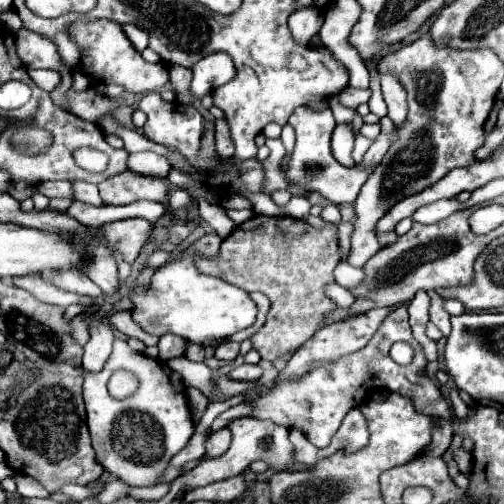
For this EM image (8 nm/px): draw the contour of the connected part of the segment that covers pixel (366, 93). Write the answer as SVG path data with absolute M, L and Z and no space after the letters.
M346 87L344 91L340 91L340 101L342 101L346 107L352 107L352 109L356 109L356 107L362 105L362 103L368 103L368 99L370 99L370 89L360 91L360 89Z

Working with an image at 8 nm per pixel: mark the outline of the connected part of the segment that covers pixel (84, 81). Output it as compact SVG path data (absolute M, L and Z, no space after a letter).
M74 71L72 73L72 87L70 87L70 91L74 91L74 93L80 93L80 91L84 91L88 85L90 85L90 79L82 73L82 71Z

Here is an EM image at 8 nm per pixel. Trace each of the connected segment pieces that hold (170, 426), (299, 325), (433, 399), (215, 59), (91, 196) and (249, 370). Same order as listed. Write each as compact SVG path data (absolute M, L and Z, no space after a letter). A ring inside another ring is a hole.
M116 339L114 351L104 369L96 375L84 375L86 423L96 459L114 477L136 487L156 485L168 469L172 457L188 445L194 433L184 381L176 375L176 371L162 365L166 363L132 351L126 341ZM116 369L128 369L140 379L138 391L122 401L112 399L106 389L108 379Z
M256 215L238 225L234 233L224 239L216 257L198 257L196 267L210 277L220 277L240 289L260 291L270 299L272 305L266 323L252 335L254 349L262 359L270 361L296 351L336 309L336 305L324 295L324 285L334 281L334 267L340 261L342 253L338 249L336 225L314 229L292 217Z
M396 309L396 313L388 315L384 325L380 325L378 335L374 335L374 339L362 351L348 353L348 355L340 357L334 363L316 367L316 369L308 371L306 375L302 375L296 381L274 381L272 387L264 387L258 393L258 399L250 403L252 405L252 415L250 417L280 423L286 429L298 429L316 447L328 447L330 439L338 431L344 415L350 409L359 407L367 399L368 393L370 398L372 391L376 389L392 391L392 393L412 397L414 407L420 413L428 413L434 419L432 443L428 445L426 455L440 457L452 443L452 421L448 421L448 419L452 419L454 413L450 409L450 403L442 397L436 383L422 373L426 369L426 363L428 361L422 353L422 347L412 337L406 309ZM396 341L408 341L414 347L412 365L402 367L402 365L398 365L390 359L388 349Z
M216 53L198 61L196 67L192 67L192 73L194 73L194 79L190 89L198 99L202 99L204 95L210 93L210 89L218 89L224 83L230 83L236 75L236 69L228 55Z
M72 183L72 185L74 185L74 197L78 201L94 205L94 207L104 205L104 201L98 195L98 187L96 185L92 185L92 183Z
M238 365L234 367L230 373L228 373L228 379L234 379L234 381L258 381L262 375L262 367L258 365Z

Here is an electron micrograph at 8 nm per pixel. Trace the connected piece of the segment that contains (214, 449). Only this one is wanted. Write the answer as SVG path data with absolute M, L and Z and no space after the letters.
M220 429L206 439L206 455L208 457L220 457L228 451L228 445L230 445L228 429Z

